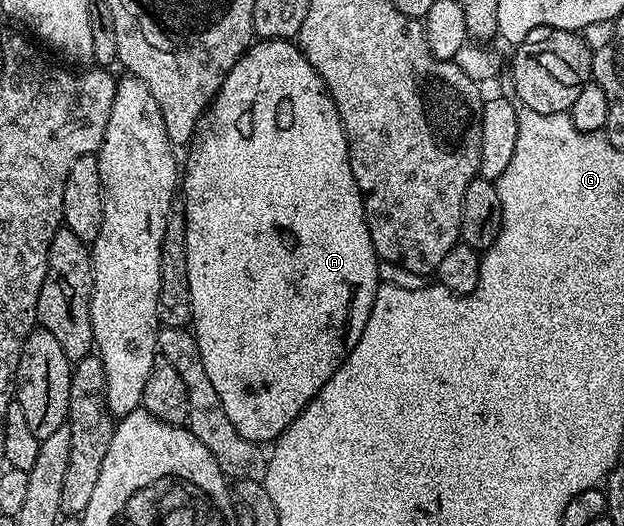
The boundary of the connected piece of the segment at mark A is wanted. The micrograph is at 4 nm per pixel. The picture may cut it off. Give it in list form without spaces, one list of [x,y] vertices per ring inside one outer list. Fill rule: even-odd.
[[[263,39],[247,47],[246,52],[236,61],[236,65],[232,66],[228,77],[224,78],[224,85],[219,89],[218,95],[211,99],[209,108],[203,112],[188,151],[190,151],[190,156],[184,159],[184,170],[180,175],[180,194],[186,203],[186,264],[188,265],[188,293],[190,294],[192,330],[200,345],[200,357],[204,361],[204,369],[208,373],[208,378],[212,380],[216,394],[220,396],[220,405],[224,405],[224,413],[228,413],[228,421],[232,421],[232,425],[236,425],[236,433],[240,433],[240,437],[259,445],[266,445],[282,435],[284,429],[288,429],[288,425],[292,425],[296,421],[296,417],[302,415],[302,410],[309,407],[310,402],[318,397],[318,392],[325,388],[332,373],[336,369],[340,369],[340,365],[348,357],[348,353],[352,353],[356,341],[360,341],[360,333],[364,333],[364,324],[368,321],[368,313],[372,313],[372,301],[380,286],[378,278],[380,260],[378,254],[374,252],[372,237],[368,233],[362,194],[356,185],[356,177],[352,177],[350,142],[346,140],[346,130],[342,124],[338,106],[335,105],[334,98],[326,87],[326,82],[322,80],[320,73],[316,73],[316,69],[312,69],[312,65],[308,65],[308,61],[302,50],[298,48],[297,42],[288,39]]]

